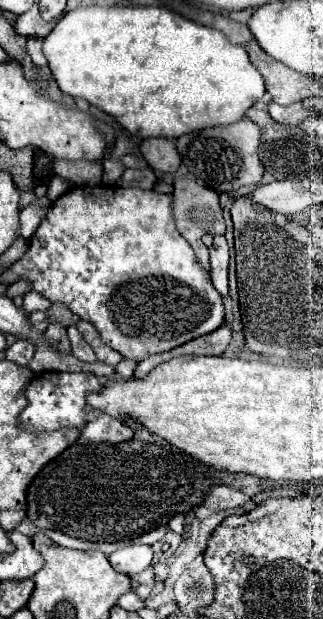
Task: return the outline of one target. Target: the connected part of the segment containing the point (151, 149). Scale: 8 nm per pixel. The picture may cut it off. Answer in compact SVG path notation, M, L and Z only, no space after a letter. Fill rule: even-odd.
M148 138L140 144L140 152L158 172L176 172L180 166L180 154L168 138Z

